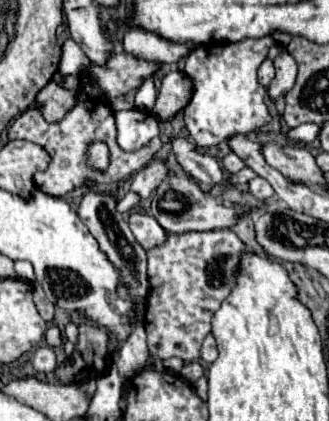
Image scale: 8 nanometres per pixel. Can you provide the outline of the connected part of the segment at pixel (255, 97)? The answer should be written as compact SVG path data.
M270 36L264 38L244 38L232 44L210 44L198 46L186 58L184 72L194 82L194 94L184 108L184 122L190 138L200 148L218 146L230 140L234 134L242 132L248 136L256 128L272 122L266 106L266 88L258 84L256 70L266 60L268 48L276 42Z

